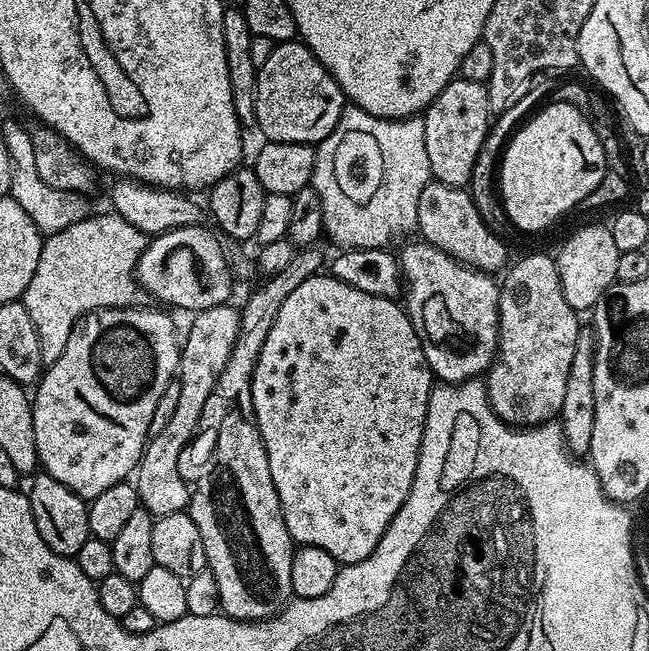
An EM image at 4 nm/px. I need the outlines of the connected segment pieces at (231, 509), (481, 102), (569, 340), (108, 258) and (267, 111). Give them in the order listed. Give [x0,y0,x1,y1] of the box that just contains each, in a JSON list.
[[190,246,326,622],[422,76,492,188],[486,252,582,426],[22,210,148,365],[255,42,346,145]]

